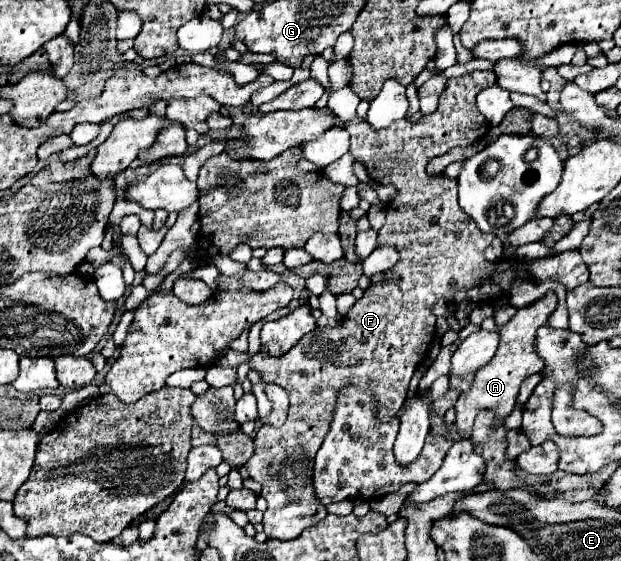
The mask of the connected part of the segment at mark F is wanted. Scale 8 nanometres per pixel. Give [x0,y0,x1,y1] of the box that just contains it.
[219,72,589,540]

